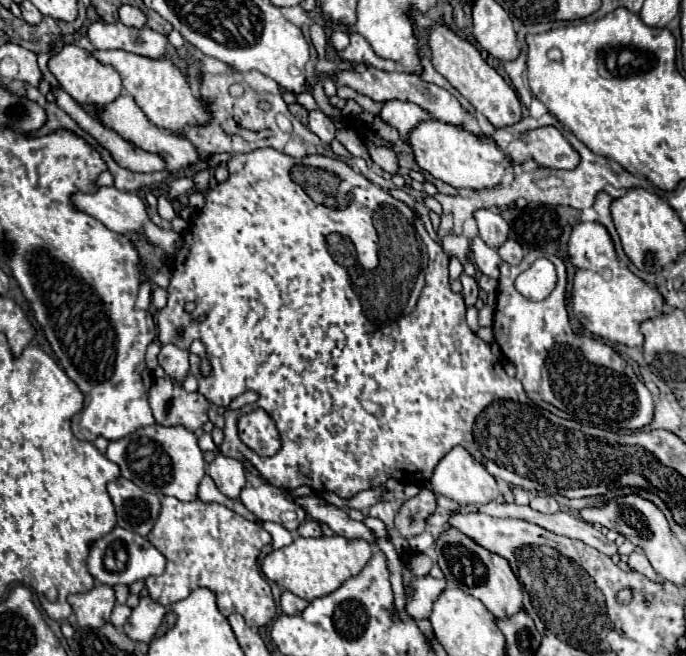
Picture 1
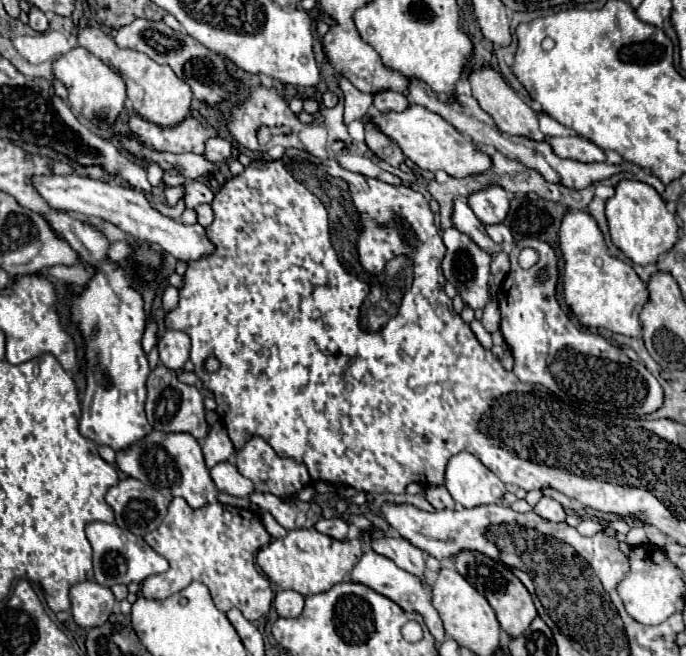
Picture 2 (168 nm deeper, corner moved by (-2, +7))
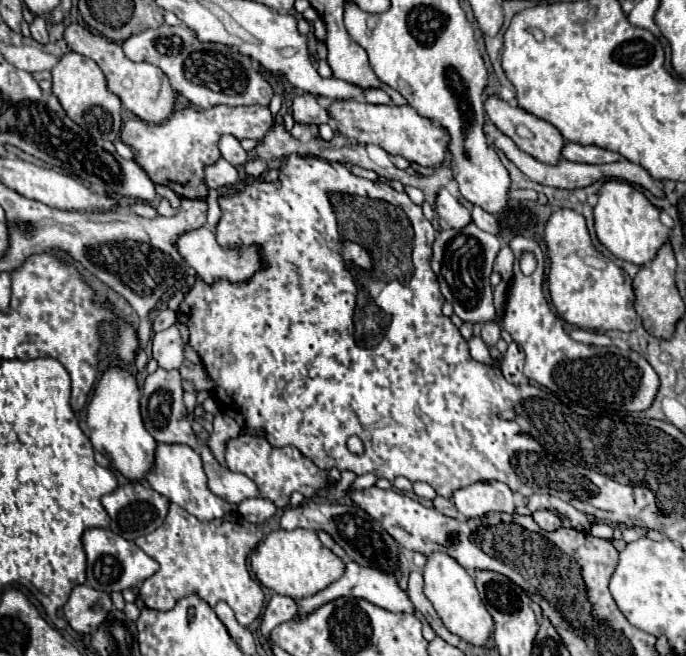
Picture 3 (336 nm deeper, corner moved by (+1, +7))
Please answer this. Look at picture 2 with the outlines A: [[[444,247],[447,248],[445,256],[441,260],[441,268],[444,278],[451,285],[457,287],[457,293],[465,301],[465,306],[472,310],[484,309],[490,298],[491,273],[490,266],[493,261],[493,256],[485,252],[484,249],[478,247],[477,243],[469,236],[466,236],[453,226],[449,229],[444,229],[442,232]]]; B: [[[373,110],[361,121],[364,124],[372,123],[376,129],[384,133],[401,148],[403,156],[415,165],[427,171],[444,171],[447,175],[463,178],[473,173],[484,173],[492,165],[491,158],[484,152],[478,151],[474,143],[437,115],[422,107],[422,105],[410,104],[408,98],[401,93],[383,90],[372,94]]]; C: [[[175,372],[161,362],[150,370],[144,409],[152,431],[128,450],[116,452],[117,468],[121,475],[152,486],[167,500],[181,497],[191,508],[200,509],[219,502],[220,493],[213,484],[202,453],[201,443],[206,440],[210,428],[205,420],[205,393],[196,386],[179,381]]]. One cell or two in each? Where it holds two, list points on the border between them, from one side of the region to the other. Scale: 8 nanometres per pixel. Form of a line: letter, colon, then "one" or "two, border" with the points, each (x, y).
A: one
B: two, border (409, 103), (399, 111), (388, 110), (380, 112), (372, 110)
C: two, border (152, 430), (186, 432), (200, 443)

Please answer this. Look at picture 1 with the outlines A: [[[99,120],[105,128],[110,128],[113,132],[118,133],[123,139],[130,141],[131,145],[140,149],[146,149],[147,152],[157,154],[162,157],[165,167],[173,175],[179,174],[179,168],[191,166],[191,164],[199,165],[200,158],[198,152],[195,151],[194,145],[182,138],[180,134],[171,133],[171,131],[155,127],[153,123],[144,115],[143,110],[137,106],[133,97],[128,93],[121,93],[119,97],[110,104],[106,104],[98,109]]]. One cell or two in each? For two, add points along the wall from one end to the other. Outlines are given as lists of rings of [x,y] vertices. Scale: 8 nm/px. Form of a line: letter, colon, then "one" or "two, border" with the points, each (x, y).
A: one

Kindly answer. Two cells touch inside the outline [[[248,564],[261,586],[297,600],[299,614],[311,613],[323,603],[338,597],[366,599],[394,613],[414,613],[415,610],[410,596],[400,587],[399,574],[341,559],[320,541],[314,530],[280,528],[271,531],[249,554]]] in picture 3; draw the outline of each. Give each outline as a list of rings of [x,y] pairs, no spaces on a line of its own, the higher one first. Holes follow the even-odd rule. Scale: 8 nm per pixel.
[[[303,528],[271,531],[249,554],[248,564],[261,586],[295,600],[312,597],[338,581],[346,572],[346,561],[330,551],[316,531]]]
[[[347,559],[346,572],[344,575],[328,585],[326,589],[322,589],[319,593],[312,595],[312,597],[305,597],[302,600],[297,600],[299,605],[299,614],[311,613],[327,601],[334,601],[338,597],[354,597],[361,598],[387,609],[387,611],[393,611],[394,613],[414,613],[415,607],[413,601],[410,600],[408,593],[400,587],[399,574],[392,571],[382,569],[381,567],[370,567],[365,565],[358,565],[356,561]]]

